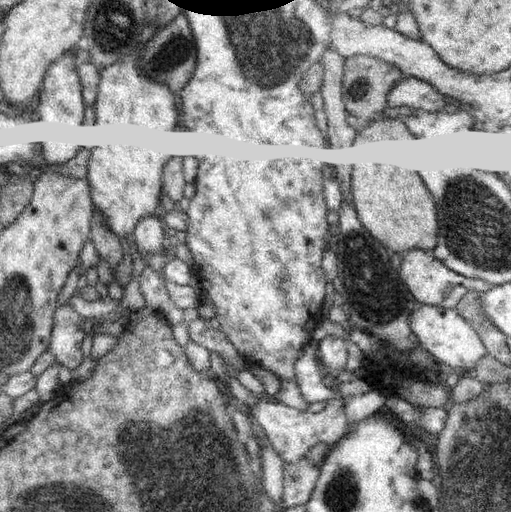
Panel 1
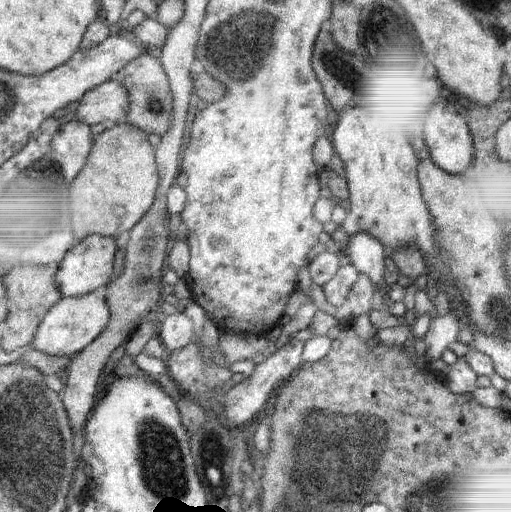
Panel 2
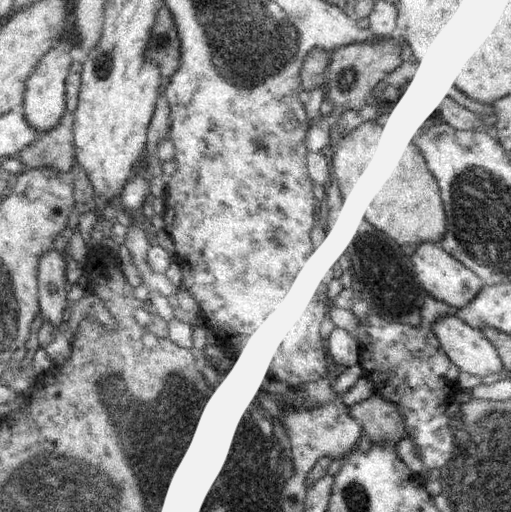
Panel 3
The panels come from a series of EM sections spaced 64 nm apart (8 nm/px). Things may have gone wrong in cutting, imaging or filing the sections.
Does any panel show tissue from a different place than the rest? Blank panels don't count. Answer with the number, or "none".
none

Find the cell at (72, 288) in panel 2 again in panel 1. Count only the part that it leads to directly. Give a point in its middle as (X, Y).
(433, 283)

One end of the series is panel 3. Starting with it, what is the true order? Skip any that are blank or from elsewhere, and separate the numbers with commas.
3, 1, 2

